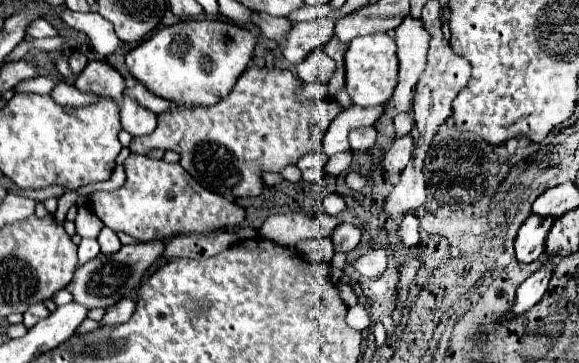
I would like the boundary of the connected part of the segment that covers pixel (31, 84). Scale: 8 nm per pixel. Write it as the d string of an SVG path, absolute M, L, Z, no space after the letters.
M36 77L36 79L26 79L26 81L22 81L22 83L18 83L16 85L16 91L18 93L52 93L52 89L54 89L54 81L50 79L50 77Z

